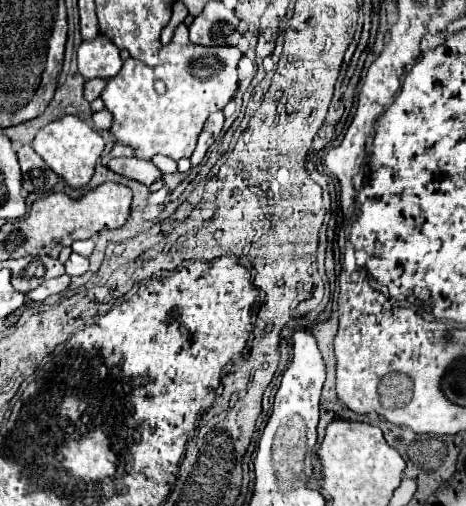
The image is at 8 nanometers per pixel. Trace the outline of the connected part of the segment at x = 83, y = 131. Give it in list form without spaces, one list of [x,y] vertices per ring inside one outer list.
[[[63,116],[59,120],[49,122],[37,132],[33,140],[33,150],[53,168],[53,172],[59,178],[63,178],[73,188],[83,188],[91,180],[95,172],[95,164],[103,154],[103,148],[105,148],[103,136],[97,130],[89,128],[77,116]]]

